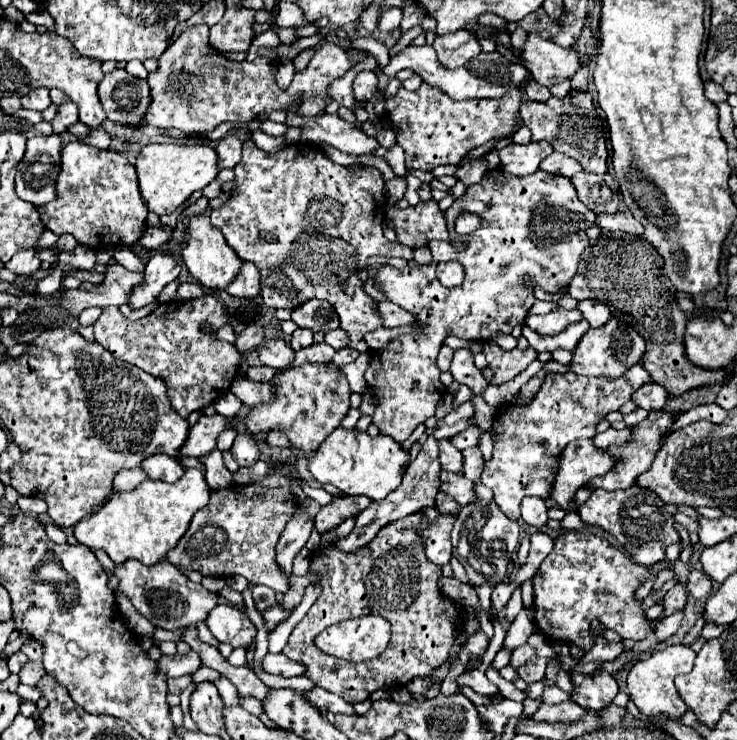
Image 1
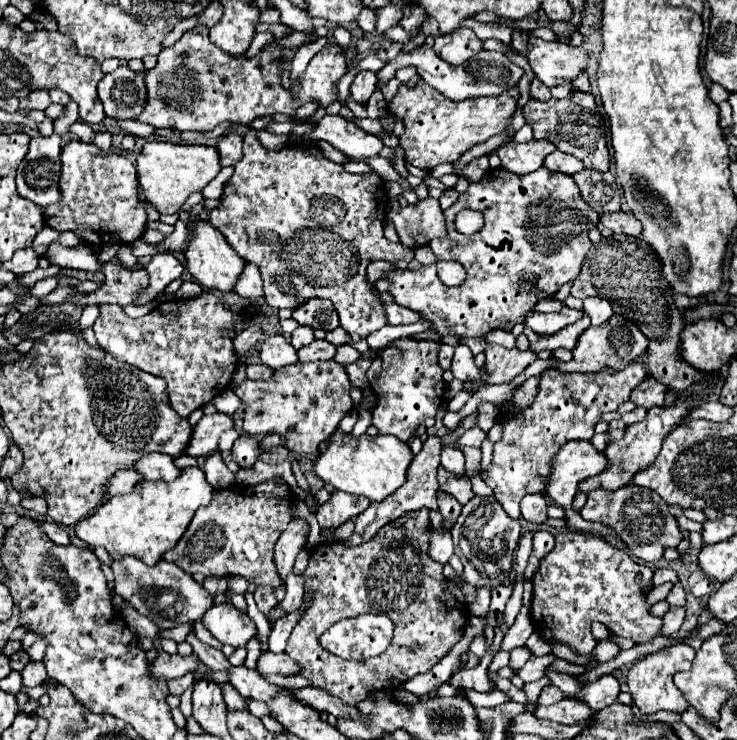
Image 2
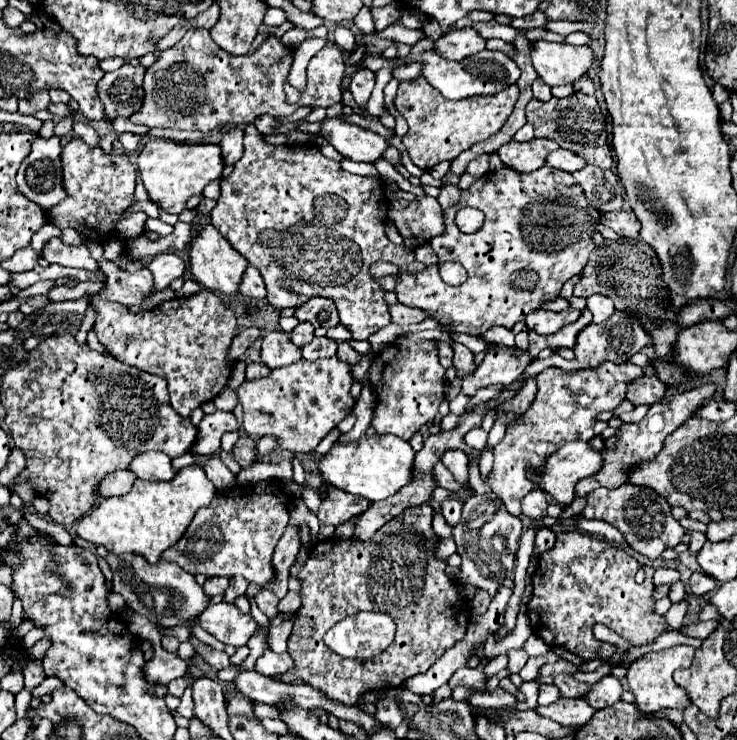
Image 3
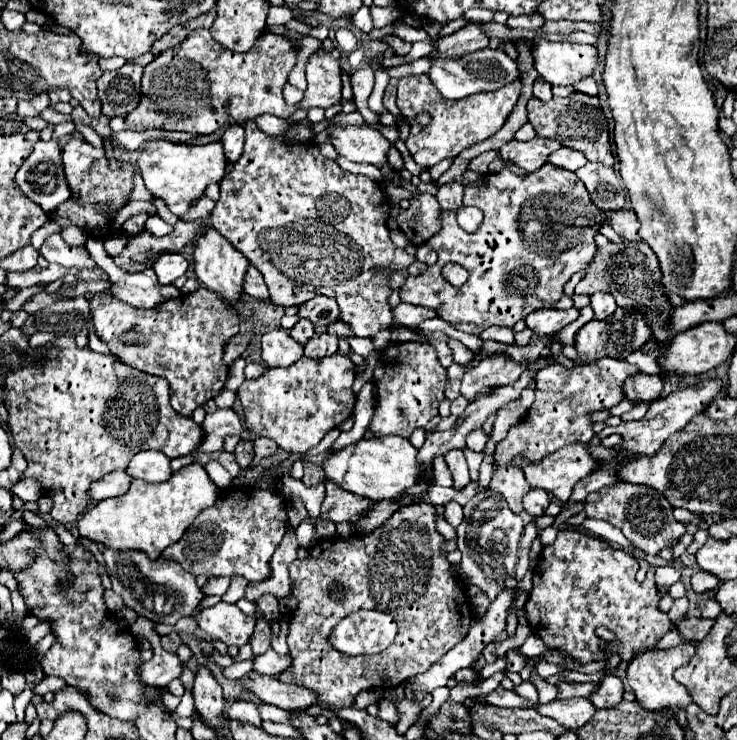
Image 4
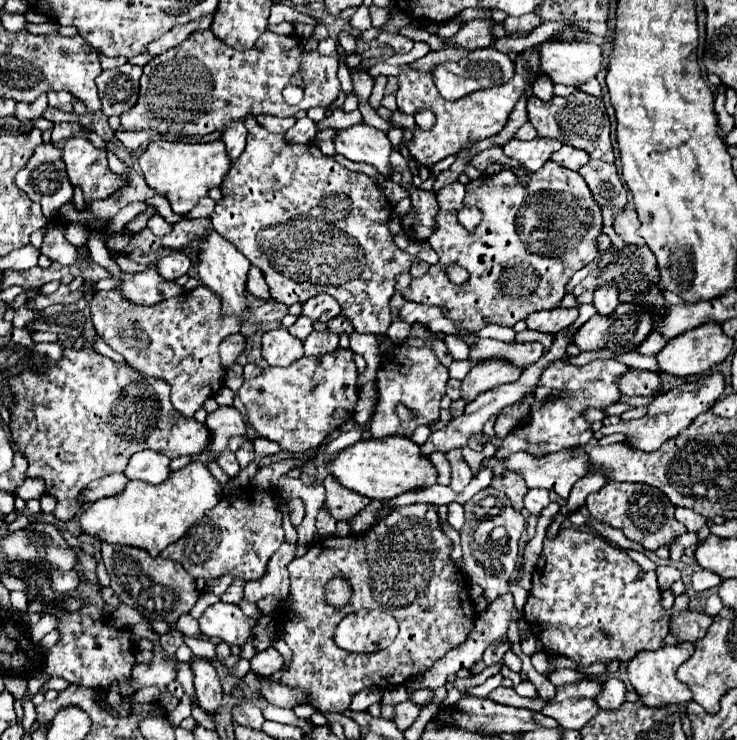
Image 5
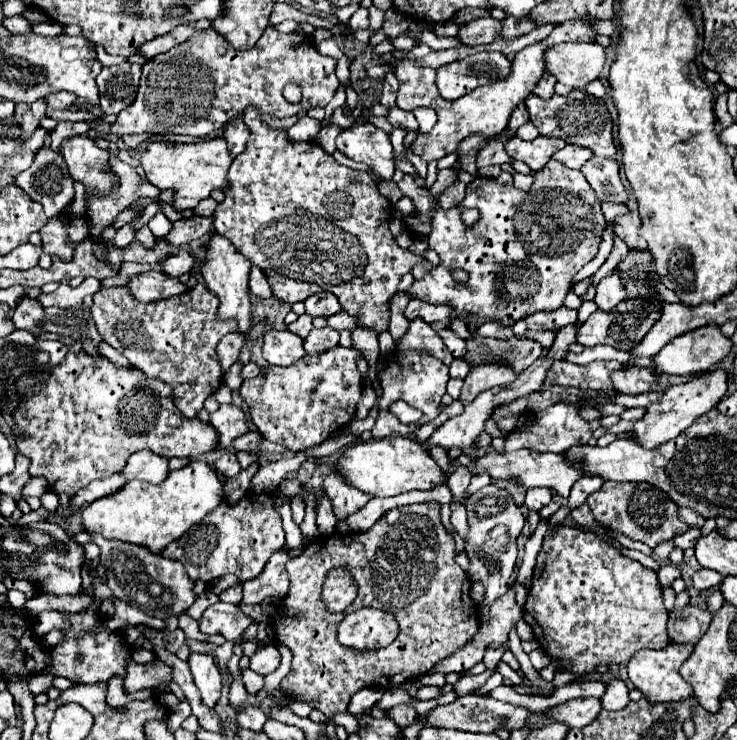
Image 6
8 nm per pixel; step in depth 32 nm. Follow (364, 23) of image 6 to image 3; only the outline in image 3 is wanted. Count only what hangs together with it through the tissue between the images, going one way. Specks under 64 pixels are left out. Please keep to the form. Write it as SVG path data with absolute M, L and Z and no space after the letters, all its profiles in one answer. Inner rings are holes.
M366 6L356 14L354 24L356 24L358 30L362 30L362 32L374 32L374 20L372 20L372 14L370 14L370 10L368 10Z

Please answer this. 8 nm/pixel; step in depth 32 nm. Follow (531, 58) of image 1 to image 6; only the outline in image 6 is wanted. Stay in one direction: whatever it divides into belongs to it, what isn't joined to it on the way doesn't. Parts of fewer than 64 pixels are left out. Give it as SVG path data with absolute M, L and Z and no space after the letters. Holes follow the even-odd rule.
M560 44L556 48L550 48L544 60L548 64L548 72L552 72L558 82L584 90L592 80L600 78L600 72L606 64L606 48L600 44Z

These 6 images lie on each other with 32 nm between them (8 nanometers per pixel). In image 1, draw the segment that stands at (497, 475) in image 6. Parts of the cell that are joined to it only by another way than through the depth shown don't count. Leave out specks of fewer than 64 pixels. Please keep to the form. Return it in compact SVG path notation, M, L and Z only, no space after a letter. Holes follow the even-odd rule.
M592 440L570 442L558 456L558 468L550 488L552 500L558 502L560 508L568 510L576 490L590 478L608 472L612 464L614 458L610 458L604 450L598 450Z

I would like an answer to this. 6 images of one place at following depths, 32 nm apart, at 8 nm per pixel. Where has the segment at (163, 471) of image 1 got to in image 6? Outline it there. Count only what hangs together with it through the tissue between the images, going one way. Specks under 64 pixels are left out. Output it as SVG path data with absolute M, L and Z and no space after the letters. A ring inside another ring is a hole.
M138 450L128 458L120 474L126 480L146 480L146 482L158 484L168 476L168 460L162 456L156 456L150 450Z

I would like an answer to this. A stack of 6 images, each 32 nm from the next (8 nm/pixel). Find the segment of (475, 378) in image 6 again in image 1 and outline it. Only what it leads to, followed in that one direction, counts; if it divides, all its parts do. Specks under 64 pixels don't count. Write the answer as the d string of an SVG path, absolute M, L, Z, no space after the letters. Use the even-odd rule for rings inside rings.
M486 342L482 352L484 352L486 360L488 360L488 368L492 370L490 384L510 382L514 376L518 376L538 356L532 348L528 348L528 350L518 350L518 348L502 350L494 342Z

